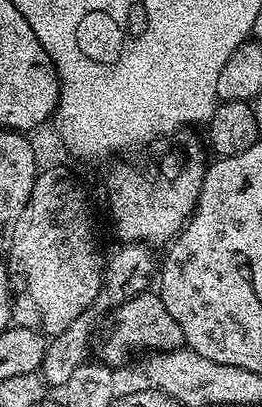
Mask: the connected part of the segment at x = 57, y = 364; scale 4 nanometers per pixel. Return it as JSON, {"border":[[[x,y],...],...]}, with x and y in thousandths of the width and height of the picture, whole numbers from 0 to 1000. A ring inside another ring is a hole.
{"border":[[[481,600],[450,607],[450,617],[412,631],[397,656],[397,678],[385,708],[355,744],[328,757],[225,821],[206,823],[176,848],[164,889],[156,892],[149,919],[168,929],[183,951],[229,953],[248,946],[256,931],[286,914],[309,892],[328,887],[332,850],[355,806],[389,791],[427,769],[435,759],[469,747],[500,730],[527,727],[573,705],[576,673],[592,668],[595,644],[584,644],[580,619],[557,602]]]}

